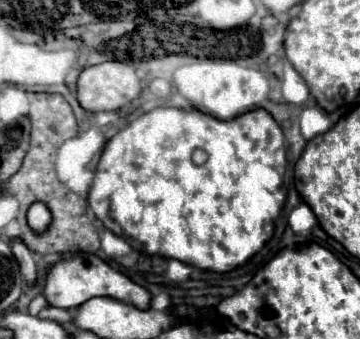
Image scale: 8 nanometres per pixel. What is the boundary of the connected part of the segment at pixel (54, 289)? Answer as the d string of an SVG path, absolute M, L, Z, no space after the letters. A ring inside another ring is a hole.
M79 253L77 257L61 259L59 263L55 263L47 275L43 295L49 305L61 307L61 309L75 309L91 297L113 297L117 301L135 305L137 309L151 307L151 293L145 287L133 283L127 275L123 275L121 271L115 271L103 259L99 259L97 255L91 255L91 253Z

